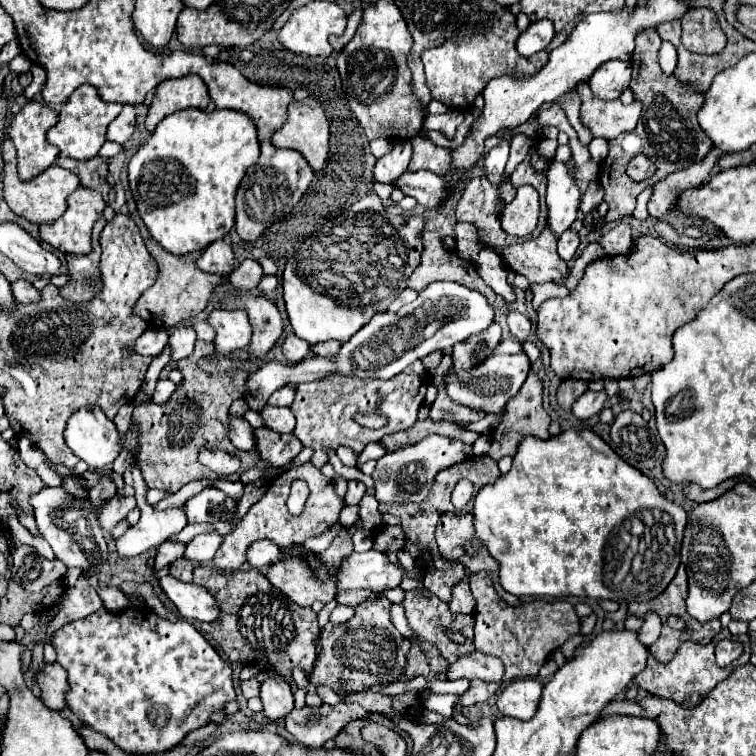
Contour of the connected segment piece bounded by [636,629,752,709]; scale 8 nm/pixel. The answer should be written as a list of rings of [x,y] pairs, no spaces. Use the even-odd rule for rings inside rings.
[[[722,629],[722,631],[714,637],[714,641],[708,643],[708,645],[698,645],[698,643],[694,643],[694,641],[686,641],[684,645],[680,645],[680,649],[676,651],[674,659],[666,664],[656,663],[652,657],[648,657],[646,669],[644,669],[640,675],[636,675],[638,687],[646,689],[648,693],[652,693],[652,695],[656,695],[656,697],[672,699],[672,701],[676,701],[676,703],[682,705],[682,707],[688,707],[688,709],[696,707],[722,679],[726,679],[726,677],[730,676],[736,667],[749,663],[752,656],[747,634],[740,635],[740,637],[732,637],[732,639],[740,639],[740,643],[744,645],[744,653],[742,653],[732,665],[726,668],[718,667],[716,661],[714,661],[714,645],[716,645],[722,637],[732,637],[732,635],[730,635],[728,629]],[[708,655],[712,655],[712,661],[708,661]]]

